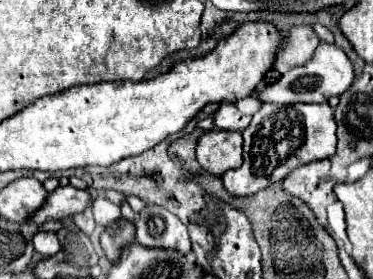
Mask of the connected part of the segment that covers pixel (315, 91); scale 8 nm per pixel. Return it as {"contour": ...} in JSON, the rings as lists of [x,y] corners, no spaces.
{"contour":[[[320,42],[314,50],[312,58],[298,68],[286,72],[276,84],[268,84],[262,90],[264,102],[278,102],[278,104],[294,104],[294,102],[326,102],[330,96],[344,94],[354,82],[354,68],[342,48],[336,44]]]}

